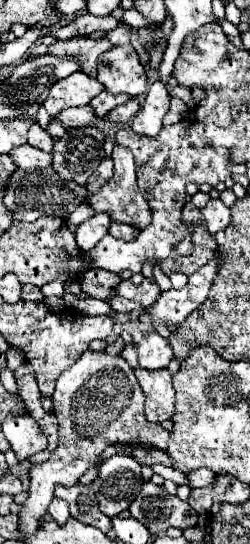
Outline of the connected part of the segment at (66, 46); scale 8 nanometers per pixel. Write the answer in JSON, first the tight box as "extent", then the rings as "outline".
{"extent":[49,38,111,76],"outline":[[[71,38],[71,40],[57,40],[49,46],[49,54],[53,56],[73,56],[81,60],[81,70],[89,76],[97,74],[97,58],[111,48],[107,38],[89,40],[89,38]]]}

